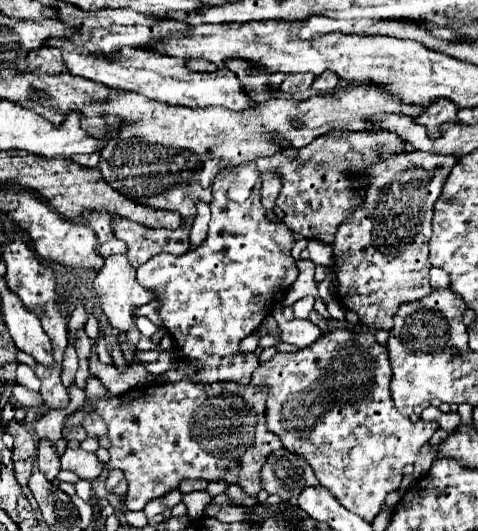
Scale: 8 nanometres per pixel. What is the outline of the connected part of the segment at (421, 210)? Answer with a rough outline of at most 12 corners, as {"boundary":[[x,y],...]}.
{"boundary":[[393,155],[359,175],[333,241],[337,299],[391,331],[431,295],[433,205],[457,163]]}

